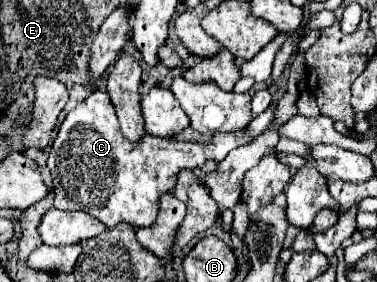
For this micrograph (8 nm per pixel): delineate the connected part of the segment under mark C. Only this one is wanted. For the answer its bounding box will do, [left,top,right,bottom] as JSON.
[47,89,275,229]

